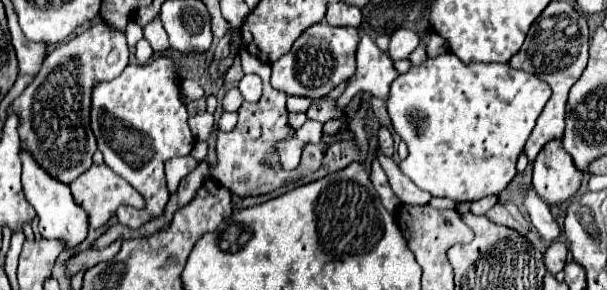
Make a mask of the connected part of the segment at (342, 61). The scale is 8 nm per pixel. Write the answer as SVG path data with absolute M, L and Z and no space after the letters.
M318 22L310 26L294 42L292 50L272 64L272 86L284 90L288 96L322 98L334 86L354 76L358 42L360 42L358 28L346 28L346 26L338 28L326 22Z

